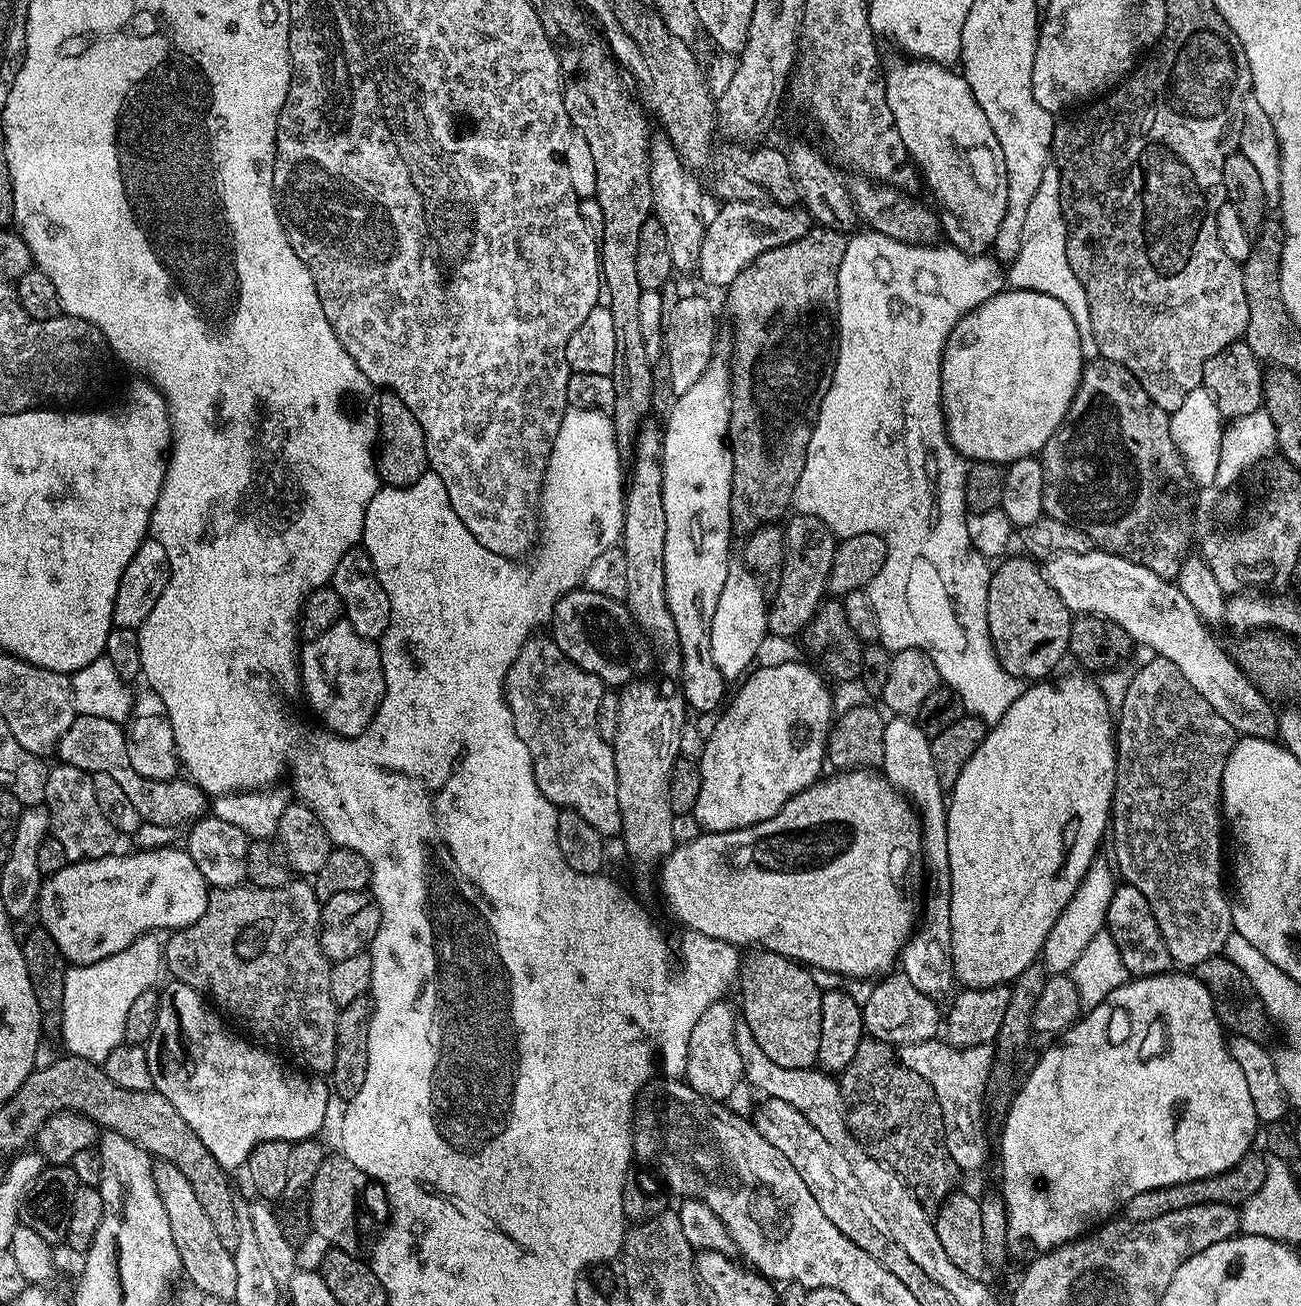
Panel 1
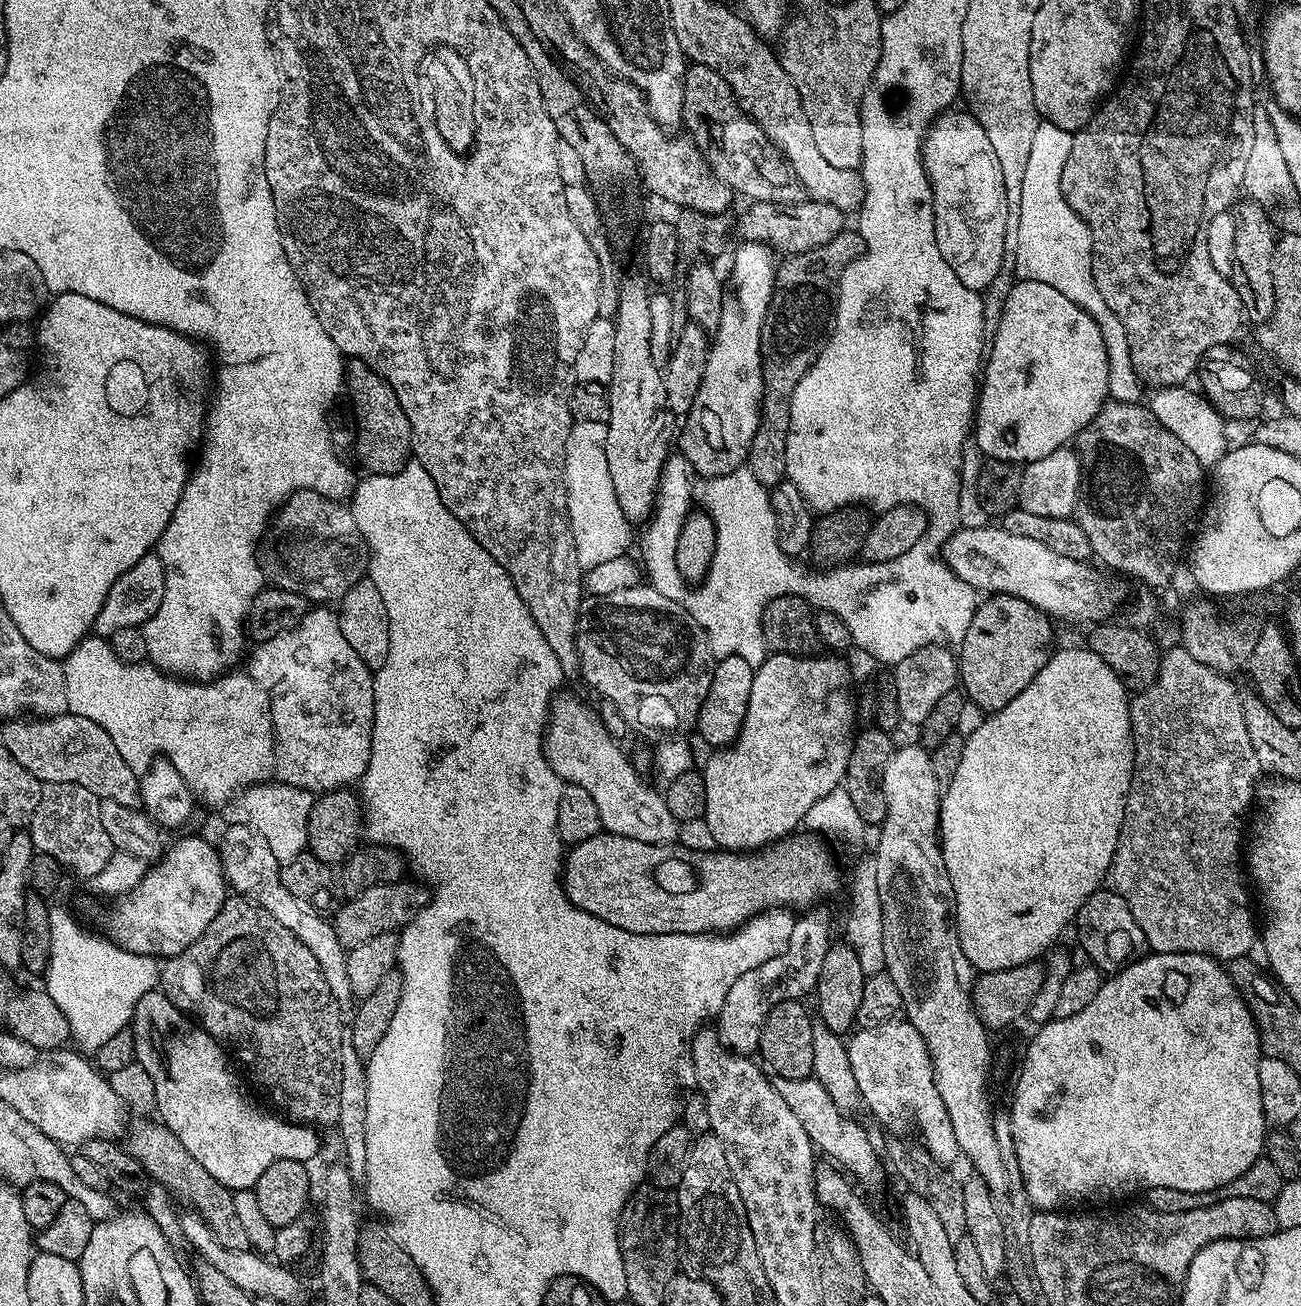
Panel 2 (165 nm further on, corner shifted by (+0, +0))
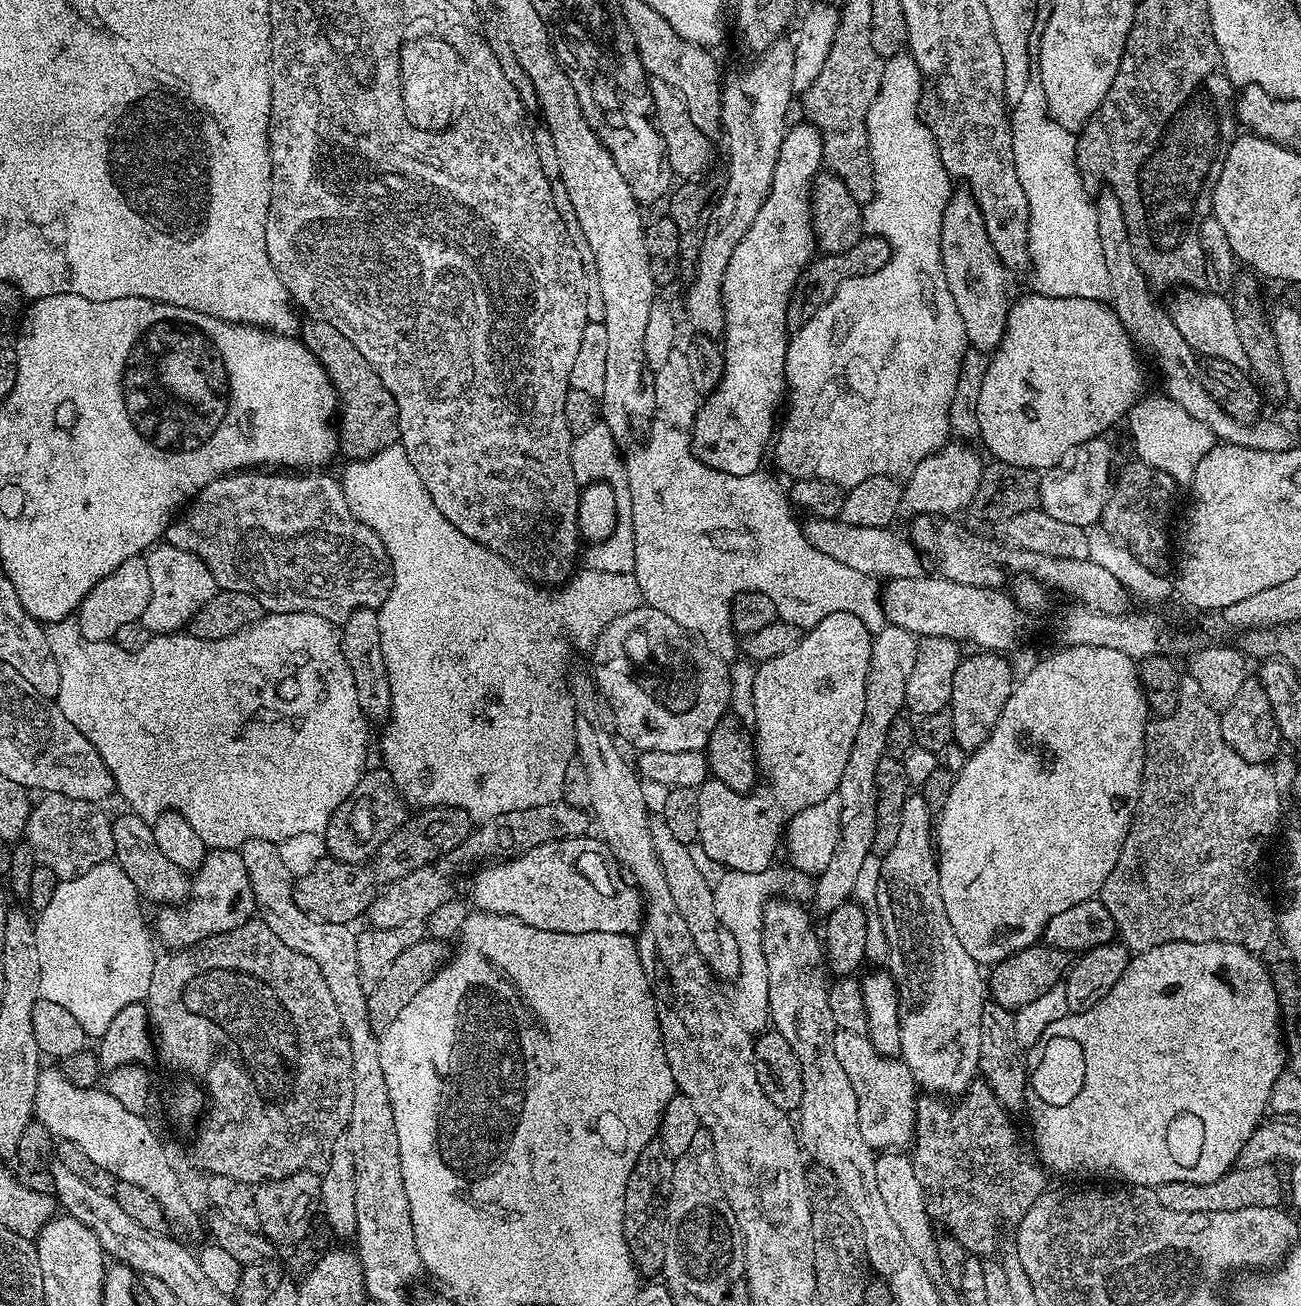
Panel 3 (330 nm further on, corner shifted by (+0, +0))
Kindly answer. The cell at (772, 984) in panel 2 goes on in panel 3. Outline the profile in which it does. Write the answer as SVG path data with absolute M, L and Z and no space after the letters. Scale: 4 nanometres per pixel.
M884 626L880 630L880 633L875 633L872 641L870 670L866 678L866 710L862 710L862 722L858 725L858 734L854 734L854 746L850 746L846 770L842 770L840 784L835 790L835 795L840 798L838 842L834 846L834 855L830 858L826 870L822 870L819 876L815 877L815 888L810 899L812 904L816 903L821 914L830 913L853 899L852 891L857 882L857 873L861 870L866 856L872 854L878 818L878 762L882 762L889 751L888 735L892 732L896 715L905 711L906 682L913 673L914 662L918 657L920 641L914 633L895 626Z

